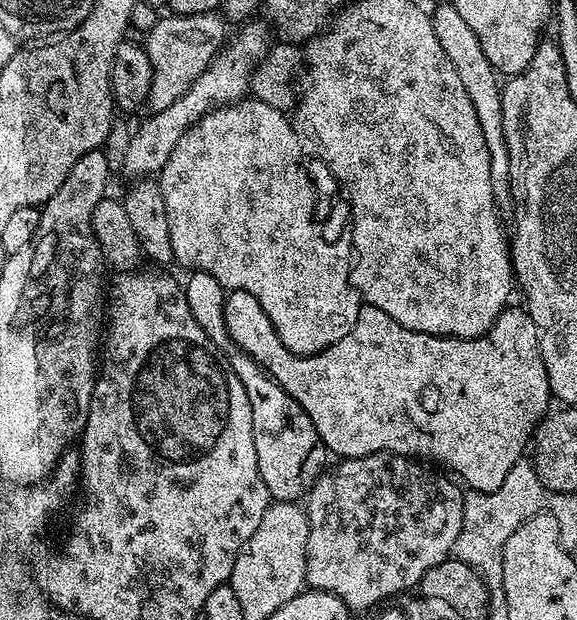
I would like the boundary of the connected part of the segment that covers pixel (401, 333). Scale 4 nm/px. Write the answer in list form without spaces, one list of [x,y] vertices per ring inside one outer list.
[[[245,290],[227,292],[227,301],[223,307],[223,321],[227,323],[227,336],[229,340],[232,340],[230,343],[245,354],[249,354],[249,358],[258,362],[259,367],[299,403],[301,410],[305,410],[305,414],[309,414],[313,426],[317,426],[317,434],[321,434],[328,453],[335,455],[336,452],[339,458],[348,460],[358,456],[377,454],[378,452],[396,452],[398,456],[408,458],[424,456],[427,460],[436,460],[437,463],[452,468],[452,470],[447,470],[454,473],[473,492],[492,492],[501,486],[501,482],[505,482],[509,470],[513,470],[517,461],[524,459],[526,452],[523,451],[526,448],[528,451],[535,435],[535,429],[538,428],[544,416],[548,415],[549,409],[552,407],[550,404],[553,404],[549,378],[545,374],[545,362],[541,358],[541,350],[539,349],[537,326],[533,326],[533,318],[527,313],[526,307],[523,306],[504,308],[495,325],[485,335],[472,340],[456,340],[453,336],[430,336],[424,332],[414,332],[397,322],[393,322],[393,318],[389,318],[389,314],[385,314],[385,310],[363,306],[360,307],[357,314],[357,322],[353,322],[353,330],[349,330],[349,334],[345,334],[345,338],[341,338],[341,342],[333,342],[333,346],[329,346],[313,356],[297,356],[290,352],[279,341],[278,334],[273,330],[273,322],[269,322],[269,314],[265,314],[265,310],[261,310],[257,298],[253,298],[253,294],[248,294]]]

